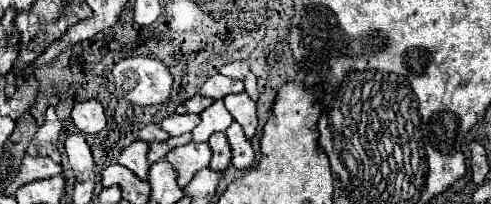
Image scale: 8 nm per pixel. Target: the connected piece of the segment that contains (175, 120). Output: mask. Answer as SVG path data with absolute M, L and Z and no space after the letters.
M170 115L166 119L160 121L160 129L164 129L170 135L180 135L186 131L192 131L196 127L196 123L200 123L200 115Z

